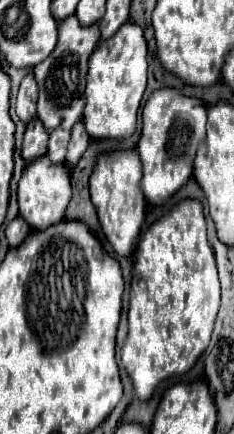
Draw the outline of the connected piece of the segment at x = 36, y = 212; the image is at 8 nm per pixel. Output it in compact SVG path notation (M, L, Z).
M48 157L34 159L26 165L22 179L18 183L18 205L20 215L30 223L32 229L46 229L64 219L64 211L70 201L70 173L64 165L52 165Z

